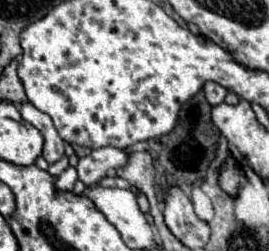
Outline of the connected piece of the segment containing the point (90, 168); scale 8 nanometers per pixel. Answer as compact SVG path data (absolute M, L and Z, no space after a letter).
M116 147L94 149L90 155L82 157L80 163L76 165L78 177L96 177L96 183L98 183L108 169L124 167L126 159L128 159L128 153L124 149L116 149Z

